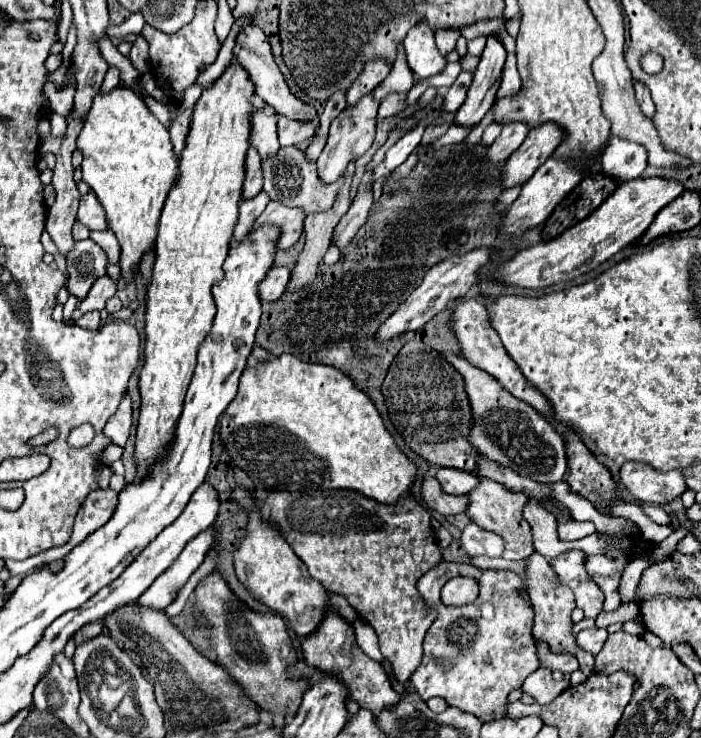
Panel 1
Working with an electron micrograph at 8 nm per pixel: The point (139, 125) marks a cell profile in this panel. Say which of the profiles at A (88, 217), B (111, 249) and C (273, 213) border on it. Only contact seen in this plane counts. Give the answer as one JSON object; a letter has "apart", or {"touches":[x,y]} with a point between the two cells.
{"A":{"touches":[102,207]},"B":{"touches":[118,243]},"C":"apart"}

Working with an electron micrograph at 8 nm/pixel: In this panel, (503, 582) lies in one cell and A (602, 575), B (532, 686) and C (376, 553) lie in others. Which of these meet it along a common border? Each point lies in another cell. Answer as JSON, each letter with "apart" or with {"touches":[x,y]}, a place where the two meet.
{"A":"apart","B":{"touches":[529,675]},"C":{"touches":[431,623]}}

